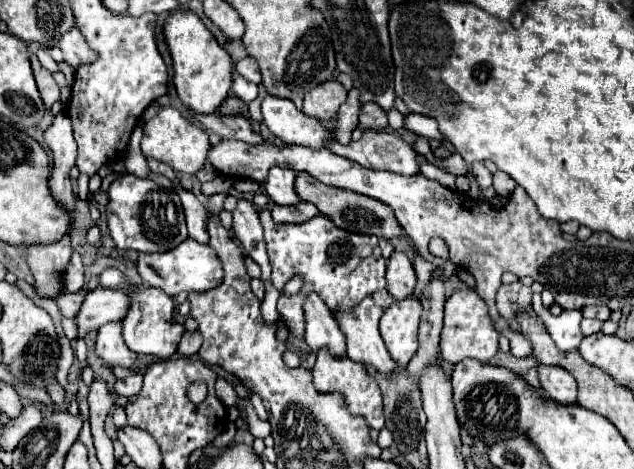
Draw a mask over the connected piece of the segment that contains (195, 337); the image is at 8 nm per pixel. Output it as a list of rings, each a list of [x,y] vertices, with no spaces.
[[[198,330],[196,332],[184,332],[176,354],[178,356],[194,356],[200,350],[200,344],[202,344],[202,336]]]

